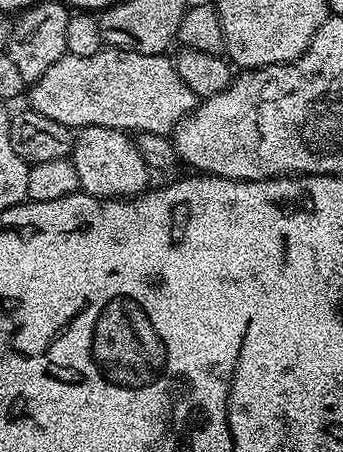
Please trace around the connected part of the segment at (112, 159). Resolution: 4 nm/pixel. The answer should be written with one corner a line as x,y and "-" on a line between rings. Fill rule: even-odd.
108,125
83,127
77,132
72,158
78,174
78,186
97,199
129,199
151,186
152,172
140,153
137,142
127,132

